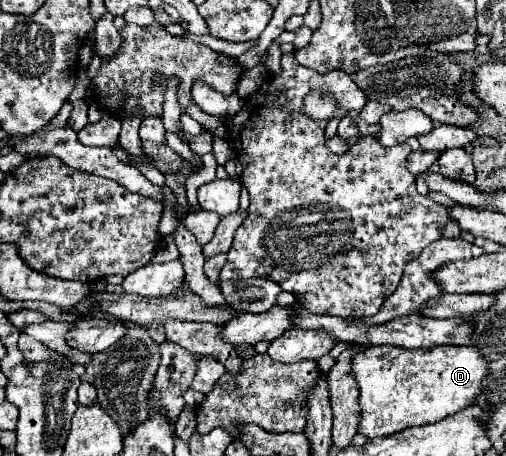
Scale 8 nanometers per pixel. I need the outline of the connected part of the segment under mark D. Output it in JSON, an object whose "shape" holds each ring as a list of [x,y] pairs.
{"shape":[[[350,344],[356,348],[352,356],[352,372],[360,386],[360,408],[362,420],[358,432],[376,438],[376,436],[390,436],[410,426],[432,424],[446,416],[456,414],[458,410],[474,404],[474,398],[482,394],[482,380],[490,374],[488,358],[482,358],[478,346],[436,346],[436,348],[418,348],[418,350],[404,350],[398,346],[362,346]]]}

